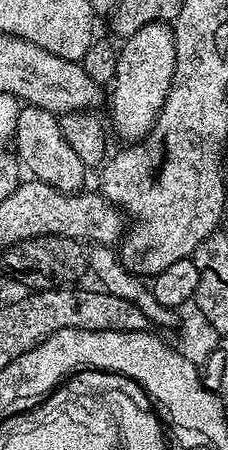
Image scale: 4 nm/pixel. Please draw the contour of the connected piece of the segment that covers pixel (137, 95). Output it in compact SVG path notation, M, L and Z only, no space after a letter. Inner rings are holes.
M154 21L126 38L118 50L116 73L109 93L115 96L109 125L123 143L138 143L155 125L171 90L175 74L175 30L170 24Z

